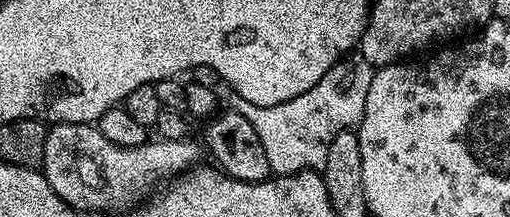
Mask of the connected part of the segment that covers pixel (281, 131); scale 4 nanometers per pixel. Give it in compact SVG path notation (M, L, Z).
M360 54L343 58L312 86L312 90L304 90L296 98L288 98L288 102L280 102L280 106L252 106L252 102L244 102L244 98L234 96L232 102L233 111L244 114L248 122L256 130L260 137L260 143L264 145L264 151L268 157L268 166L274 176L291 176L297 172L309 172L321 170L328 162L328 146L332 146L332 138L341 132L349 132L359 122L364 114L364 102L368 102L368 86L372 86L372 78L376 69Z

